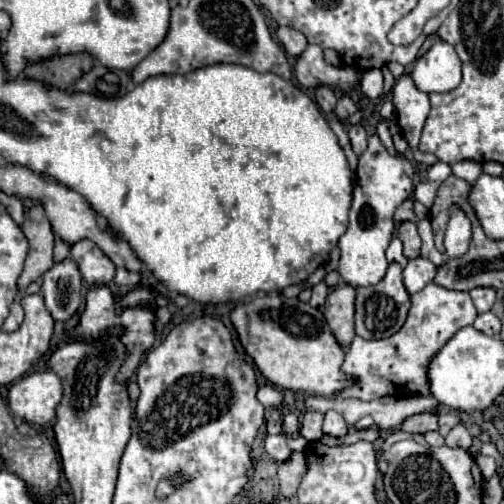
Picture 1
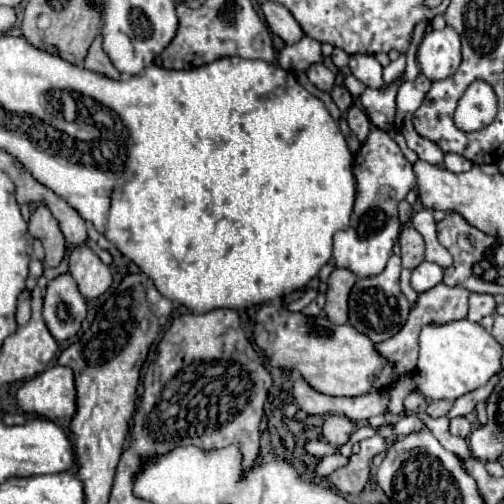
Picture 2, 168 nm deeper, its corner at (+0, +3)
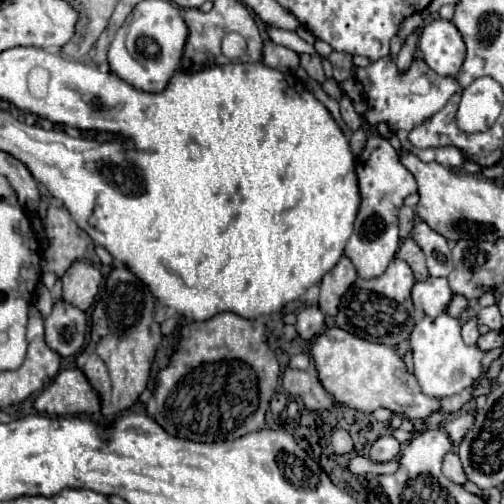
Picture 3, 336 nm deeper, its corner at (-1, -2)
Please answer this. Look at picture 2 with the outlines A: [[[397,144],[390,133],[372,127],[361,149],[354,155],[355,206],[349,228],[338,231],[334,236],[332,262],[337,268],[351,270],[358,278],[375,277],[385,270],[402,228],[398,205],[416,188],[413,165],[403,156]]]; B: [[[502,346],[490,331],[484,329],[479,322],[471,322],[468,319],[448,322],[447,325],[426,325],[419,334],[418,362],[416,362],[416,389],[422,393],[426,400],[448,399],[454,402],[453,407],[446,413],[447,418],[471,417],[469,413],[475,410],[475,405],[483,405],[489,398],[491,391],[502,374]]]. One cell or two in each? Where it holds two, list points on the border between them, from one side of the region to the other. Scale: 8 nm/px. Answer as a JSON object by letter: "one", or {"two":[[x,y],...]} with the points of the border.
{"A":"one","B":{"two":[[498,375],[495,374],[482,386],[463,393],[454,402]]}}

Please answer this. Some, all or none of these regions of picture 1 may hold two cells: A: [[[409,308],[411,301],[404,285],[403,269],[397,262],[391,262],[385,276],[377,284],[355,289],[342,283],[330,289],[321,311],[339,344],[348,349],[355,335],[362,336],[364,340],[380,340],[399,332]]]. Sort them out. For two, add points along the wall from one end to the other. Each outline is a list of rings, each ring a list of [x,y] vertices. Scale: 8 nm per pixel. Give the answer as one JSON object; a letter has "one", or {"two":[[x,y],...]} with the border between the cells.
{"A":{"two":[[356,289],[353,303],[354,331],[356,334]]}}

